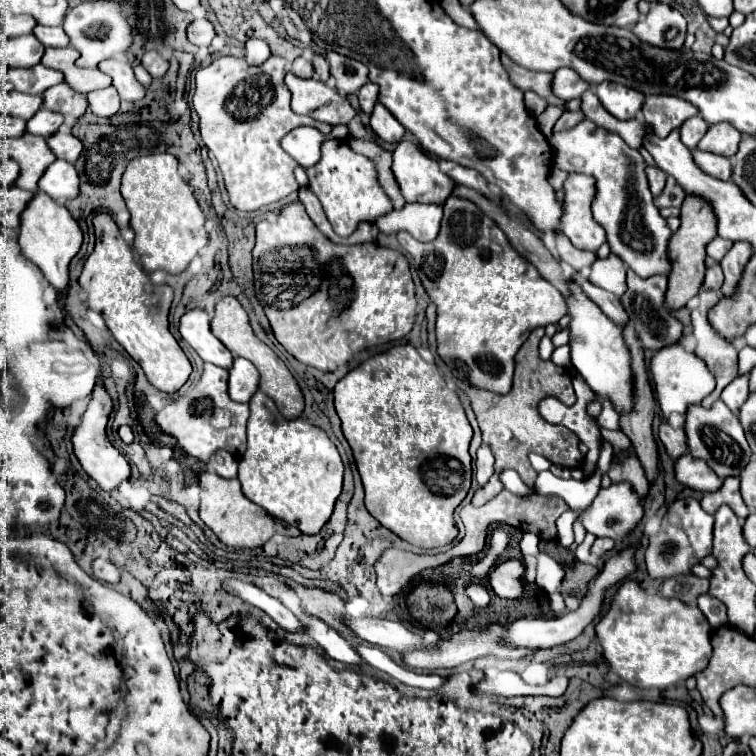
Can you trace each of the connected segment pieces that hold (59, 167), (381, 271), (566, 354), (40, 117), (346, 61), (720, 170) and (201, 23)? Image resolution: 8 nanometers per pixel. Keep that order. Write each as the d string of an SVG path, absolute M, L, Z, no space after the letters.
M62 159L54 161L38 183L38 191L50 195L54 201L76 199L80 193L78 187L80 187L80 179L78 179L76 167Z
M300 201L286 205L276 219L262 219L256 225L254 289L278 343L300 363L320 371L336 371L366 345L378 345L378 339L398 341L414 325L416 297L406 257L376 243L332 243L316 229Z
M562 345L562 347L556 347L554 353L552 353L552 361L560 367L566 367L570 365L570 347L568 345Z
M42 107L42 111L38 111L38 113L28 121L26 131L32 133L32 135L42 135L42 137L48 139L50 135L54 135L54 133L58 131L58 127L60 127L62 123L64 123L64 117L62 117L62 115L58 115L58 113L54 113L54 111Z
M334 51L328 53L330 61L330 75L336 79L336 89L342 95L356 93L362 85L368 83L368 67L356 59L342 57Z
M694 151L694 159L700 165L700 169L716 179L722 181L730 181L732 175L732 161L714 153L706 153L706 151Z
M196 19L188 27L188 39L198 47L208 47L214 39L214 25L208 19Z

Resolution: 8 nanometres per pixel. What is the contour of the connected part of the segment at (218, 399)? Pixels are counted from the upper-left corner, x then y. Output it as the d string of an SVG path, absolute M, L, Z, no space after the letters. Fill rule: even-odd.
M206 363L204 365L204 373L200 377L200 381L194 385L194 389L190 389L186 395L170 401L158 415L156 415L156 423L170 435L174 435L180 443L180 447L200 459L200 461L208 461L210 455L218 449L226 449L232 455L242 455L246 451L246 423L248 423L248 415L250 409L246 403L234 403L228 395L228 371L216 365ZM210 407L222 407L228 409L232 415L232 423L226 429L216 429L210 425L208 419L208 409Z

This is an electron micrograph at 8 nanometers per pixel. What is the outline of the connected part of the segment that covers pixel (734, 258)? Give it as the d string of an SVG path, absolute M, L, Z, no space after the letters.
M736 241L732 245L732 249L726 253L726 257L720 261L722 263L722 269L724 269L724 285L722 285L722 293L724 295L732 295L736 285L738 285L738 279L742 277L742 271L744 271L744 265L748 263L752 255L752 247L750 243L746 241Z

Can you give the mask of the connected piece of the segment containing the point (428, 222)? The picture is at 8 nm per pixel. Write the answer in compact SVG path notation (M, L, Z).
M406 203L400 211L392 211L376 221L384 233L408 231L418 241L432 241L440 229L442 207L434 203Z

